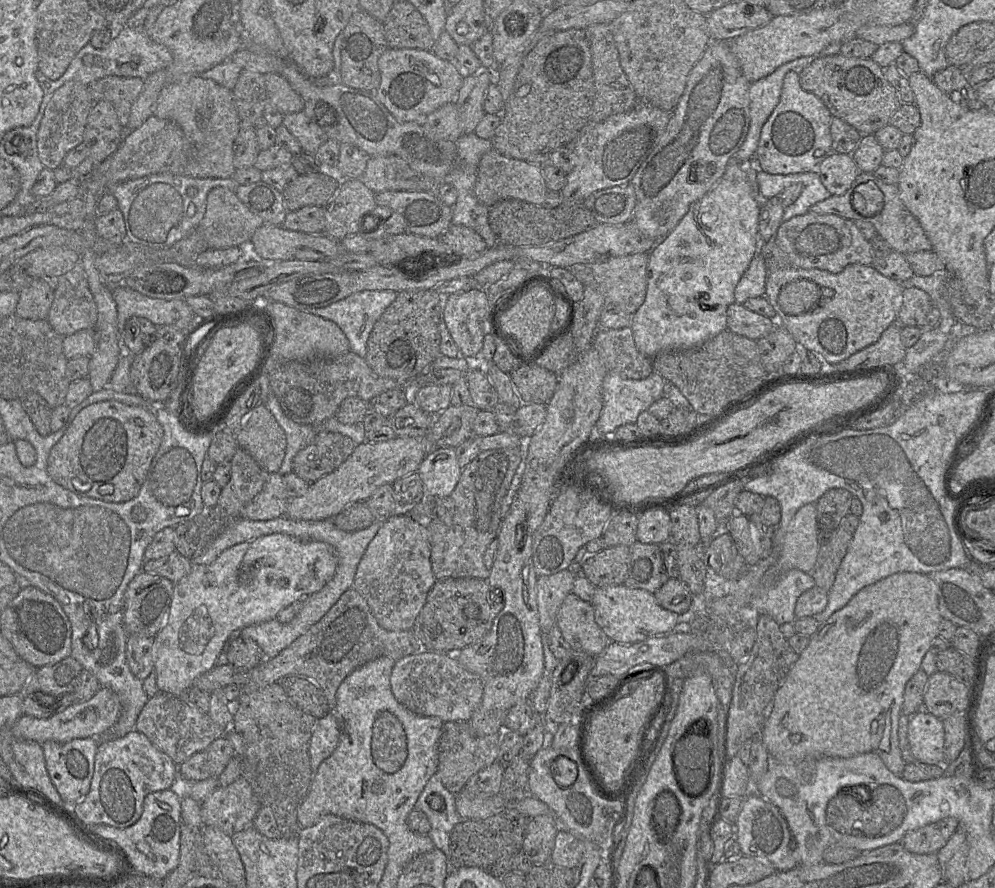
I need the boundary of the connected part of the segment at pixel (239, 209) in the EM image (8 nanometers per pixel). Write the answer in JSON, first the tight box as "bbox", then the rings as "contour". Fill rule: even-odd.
{"bbox":[197,187,263,249],"contour":[[[215,187],[207,194],[206,211],[197,227],[209,249],[225,249],[250,242],[255,230],[263,224],[263,220],[252,213],[234,192],[224,187]]]}

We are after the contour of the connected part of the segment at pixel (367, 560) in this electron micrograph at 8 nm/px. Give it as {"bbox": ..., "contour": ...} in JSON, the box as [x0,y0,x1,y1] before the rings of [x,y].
{"bbox":[352,515,436,631],"contour":[[[395,515],[383,520],[368,545],[352,588],[365,598],[381,627],[389,631],[403,631],[412,630],[436,581],[427,522],[417,522],[410,515]]]}

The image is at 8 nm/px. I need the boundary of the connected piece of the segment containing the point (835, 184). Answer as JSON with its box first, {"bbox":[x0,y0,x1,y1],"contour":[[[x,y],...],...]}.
{"bbox":[816,151,863,195],"contour":[[[832,151],[819,164],[816,172],[831,195],[843,195],[856,177],[863,173],[851,154]]]}

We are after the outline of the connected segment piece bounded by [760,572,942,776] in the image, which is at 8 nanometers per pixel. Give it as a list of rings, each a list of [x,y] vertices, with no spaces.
[[[899,572],[885,577],[858,591],[840,610],[834,612],[824,623],[821,623],[816,633],[810,637],[809,645],[798,655],[784,680],[775,692],[772,712],[764,720],[760,739],[767,752],[775,760],[783,764],[794,764],[805,759],[823,757],[850,758],[863,753],[877,754],[886,767],[895,775],[902,776],[905,761],[902,759],[899,747],[898,725],[902,713],[904,689],[908,680],[920,669],[921,662],[930,649],[933,639],[938,636],[938,625],[942,617],[938,610],[938,595],[935,582],[925,574],[914,572]]]

